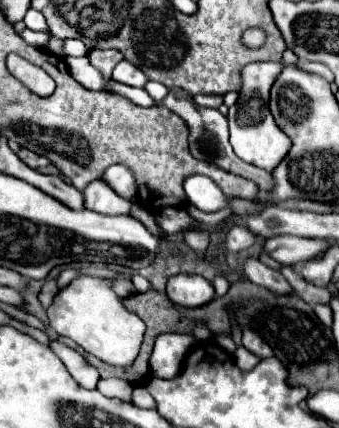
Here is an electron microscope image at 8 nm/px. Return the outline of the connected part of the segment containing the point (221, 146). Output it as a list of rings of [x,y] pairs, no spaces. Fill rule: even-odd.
[[[169,88],[167,96],[163,98],[161,104],[163,104],[165,108],[173,110],[177,116],[181,116],[181,118],[185,120],[185,124],[187,124],[187,128],[189,128],[189,150],[191,150],[191,154],[193,154],[195,158],[205,160],[205,162],[209,162],[209,164],[215,164],[215,166],[219,166],[219,168],[225,170],[225,172],[233,172],[233,174],[237,174],[237,176],[241,176],[241,178],[253,180],[253,182],[259,186],[259,190],[265,190],[265,188],[269,190],[269,184],[273,184],[271,174],[269,174],[267,170],[261,170],[261,168],[253,166],[253,164],[245,164],[243,160],[239,160],[239,158],[235,156],[235,152],[233,152],[231,144],[229,144],[227,120],[225,120],[225,116],[223,116],[219,110],[201,108],[199,104],[193,102],[191,96],[187,96],[185,90],[179,90],[179,88]]]

